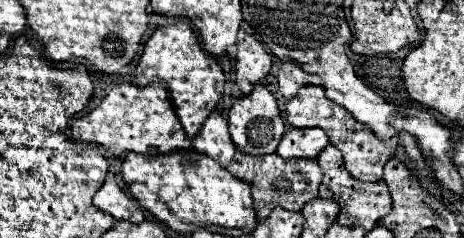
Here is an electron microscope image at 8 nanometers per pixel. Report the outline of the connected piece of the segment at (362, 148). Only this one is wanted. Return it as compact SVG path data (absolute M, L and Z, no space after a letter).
M311 84L303 86L297 92L297 96L287 102L287 120L295 128L321 126L329 134L331 144L343 152L345 166L347 166L349 174L359 182L379 182L383 176L385 162L395 154L395 148L399 144L397 136L393 136L389 140L379 140L367 126L357 122L343 106L331 102L325 96L323 86L311 86Z

